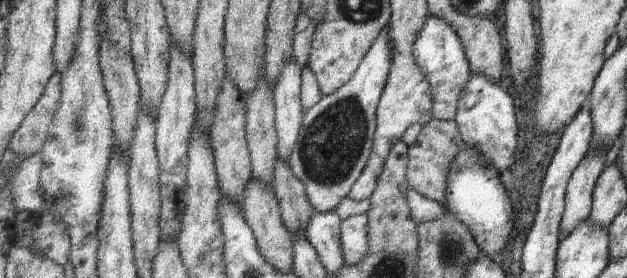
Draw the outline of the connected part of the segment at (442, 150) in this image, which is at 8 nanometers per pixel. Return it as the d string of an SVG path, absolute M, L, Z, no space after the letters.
M434 119L426 122L416 141L407 147L407 165L405 168L405 179L409 189L425 199L444 204L445 201L445 180L449 166L457 153L456 141L457 128L453 121L437 121Z

